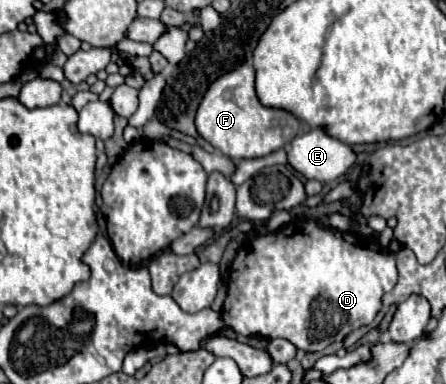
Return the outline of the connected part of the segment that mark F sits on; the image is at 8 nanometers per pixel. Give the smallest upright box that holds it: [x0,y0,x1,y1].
[197,65,299,159]

